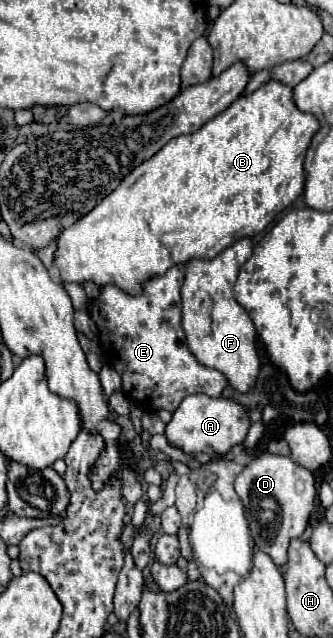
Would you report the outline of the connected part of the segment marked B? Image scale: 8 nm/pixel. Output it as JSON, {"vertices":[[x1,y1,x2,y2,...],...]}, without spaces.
{"vertices":[[279,81,263,83,255,93,241,95,199,131,171,139,149,161,135,167,95,209,65,227,57,235,53,265,65,283,91,281,97,287,115,285,129,295,139,295,145,281,163,275,173,265,189,259,213,259,227,245,265,231,285,207,303,195,303,157,317,129,317,117,295,107,291,87]]}

